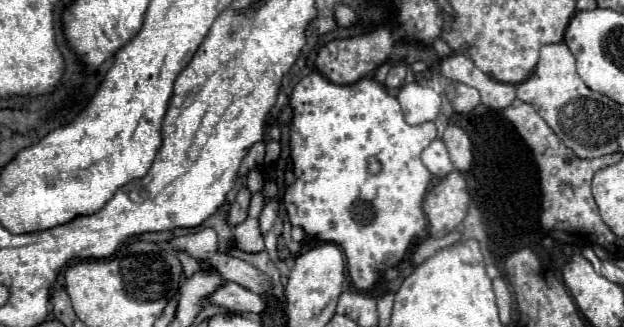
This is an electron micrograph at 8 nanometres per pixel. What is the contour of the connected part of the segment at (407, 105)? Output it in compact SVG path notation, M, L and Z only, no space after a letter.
M417 82L403 84L397 94L397 100L401 104L405 122L413 126L435 120L441 108L441 96L433 88L421 86Z

